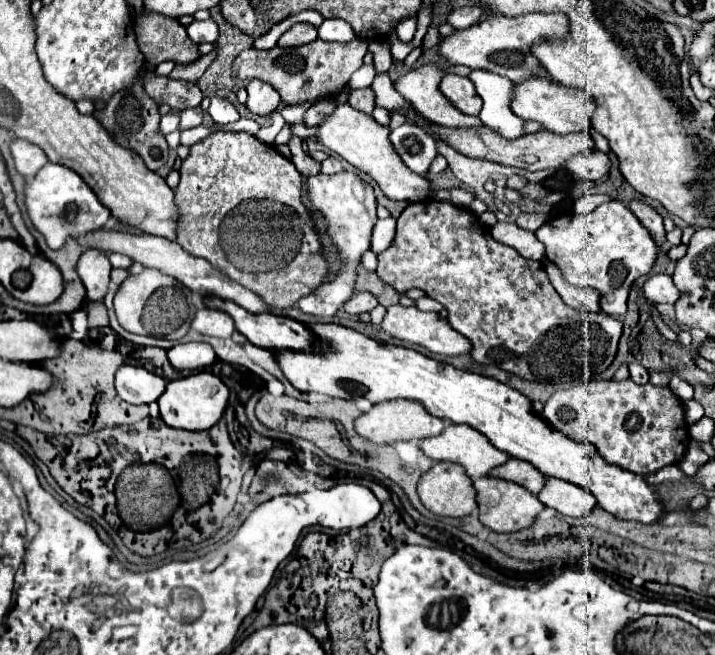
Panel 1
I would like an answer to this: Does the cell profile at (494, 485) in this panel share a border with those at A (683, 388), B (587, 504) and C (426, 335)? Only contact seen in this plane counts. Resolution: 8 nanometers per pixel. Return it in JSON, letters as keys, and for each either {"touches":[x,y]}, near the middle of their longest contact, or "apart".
{"A":"apart","B":{"touches":[540,500]},"C":"apart"}

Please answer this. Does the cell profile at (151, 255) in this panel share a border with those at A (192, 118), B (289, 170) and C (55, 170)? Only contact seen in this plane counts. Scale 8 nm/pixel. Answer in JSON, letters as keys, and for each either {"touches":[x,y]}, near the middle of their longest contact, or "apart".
{"A":"apart","B":{"touches":[223,273]},"C":{"touches":[93,230]}}

